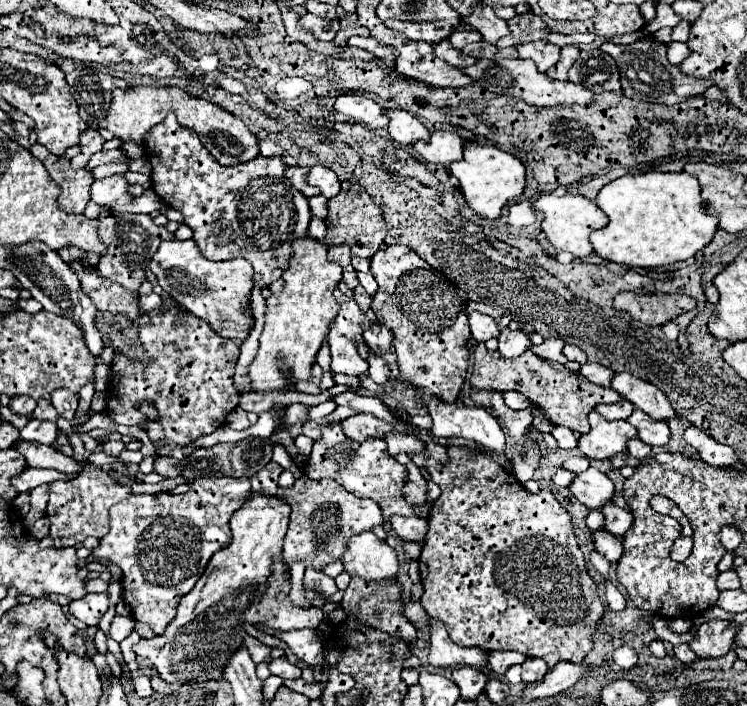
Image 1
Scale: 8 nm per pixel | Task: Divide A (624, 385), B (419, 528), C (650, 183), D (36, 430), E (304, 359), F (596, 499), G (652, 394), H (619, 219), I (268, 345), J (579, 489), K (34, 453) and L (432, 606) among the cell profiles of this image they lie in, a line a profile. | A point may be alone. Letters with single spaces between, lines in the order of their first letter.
A G
B
C H
D
E I
F J
K
L

